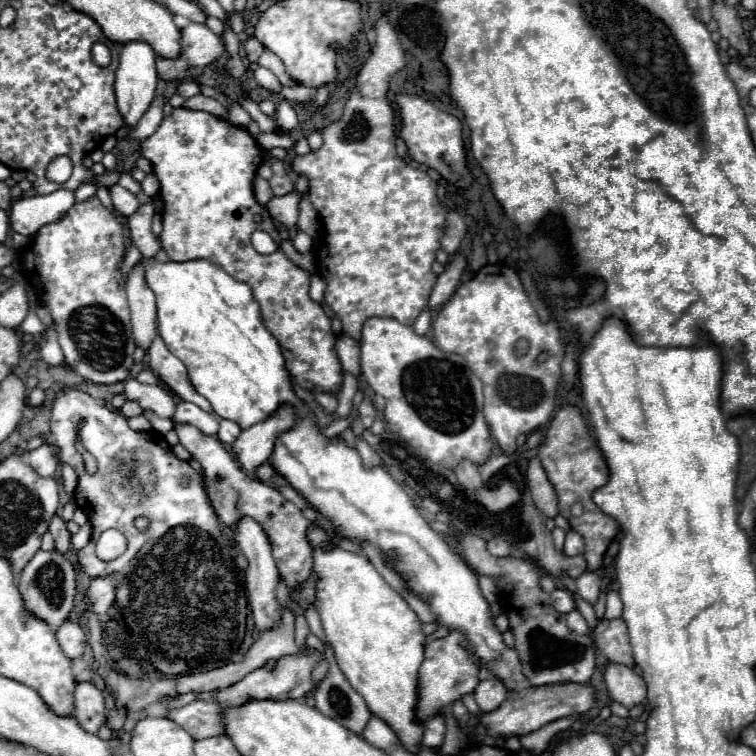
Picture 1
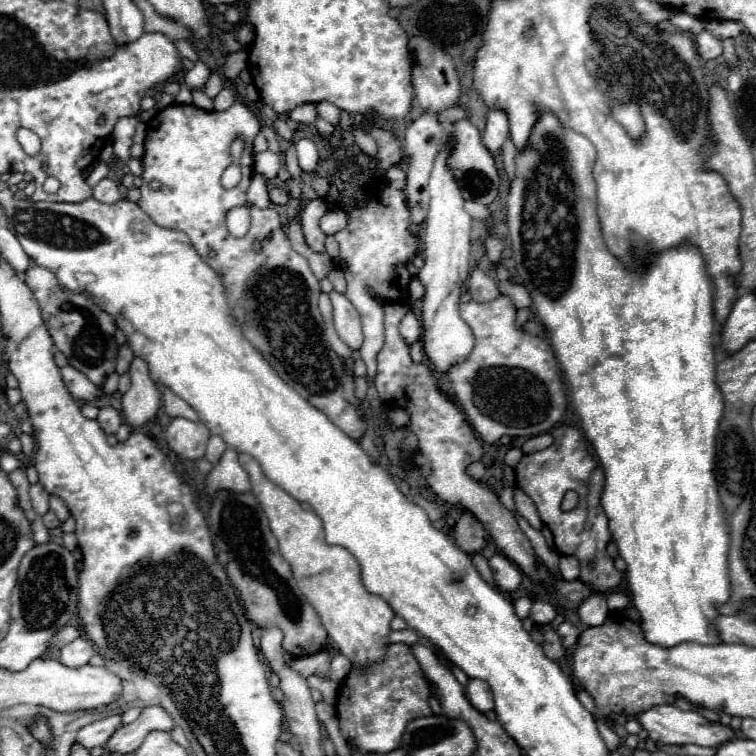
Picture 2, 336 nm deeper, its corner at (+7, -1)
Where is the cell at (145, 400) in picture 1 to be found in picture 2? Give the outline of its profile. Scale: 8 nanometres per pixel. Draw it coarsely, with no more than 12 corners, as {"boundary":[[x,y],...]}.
{"boundary":[[71,365],[61,375],[73,399],[93,401],[101,389]]}

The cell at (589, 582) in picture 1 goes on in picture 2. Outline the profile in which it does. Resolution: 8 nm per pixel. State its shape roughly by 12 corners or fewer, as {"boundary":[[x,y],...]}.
{"boundary":[[591,595],[579,607],[589,627],[603,625],[609,609],[605,595]]}

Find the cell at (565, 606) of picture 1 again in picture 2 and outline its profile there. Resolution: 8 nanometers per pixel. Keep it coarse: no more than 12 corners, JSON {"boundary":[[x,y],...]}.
{"boundary":[[535,601],[531,619],[547,625],[555,619],[555,609],[545,601]]}

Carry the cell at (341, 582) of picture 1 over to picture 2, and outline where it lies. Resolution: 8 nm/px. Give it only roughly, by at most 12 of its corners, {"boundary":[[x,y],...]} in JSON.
{"boundary":[[239,453],[279,551],[329,641],[365,667],[395,617],[321,519]]}

